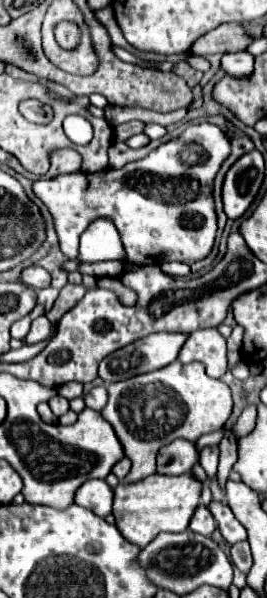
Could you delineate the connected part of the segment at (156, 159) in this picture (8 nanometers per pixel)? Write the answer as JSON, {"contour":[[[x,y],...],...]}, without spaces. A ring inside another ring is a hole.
{"contour":[[[197,124],[189,126],[181,136],[161,144],[149,156],[129,162],[123,168],[105,168],[101,172],[83,174],[61,174],[51,180],[37,180],[33,182],[33,194],[47,206],[49,214],[53,216],[53,226],[59,238],[59,248],[69,260],[79,260],[79,236],[83,230],[95,222],[97,218],[107,218],[115,224],[123,248],[125,258],[113,260],[113,262],[79,262],[81,274],[101,276],[101,278],[119,278],[125,274],[125,268],[131,266],[149,266],[149,264],[163,264],[163,262],[183,262],[193,264],[197,260],[203,260],[215,242],[217,232],[217,216],[215,216],[215,204],[213,204],[213,178],[221,166],[221,162],[229,156],[231,146],[227,136],[213,124]]]}

